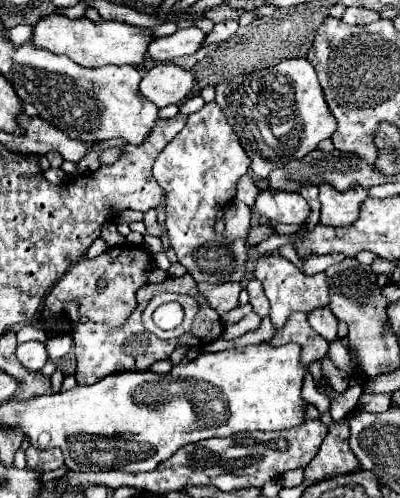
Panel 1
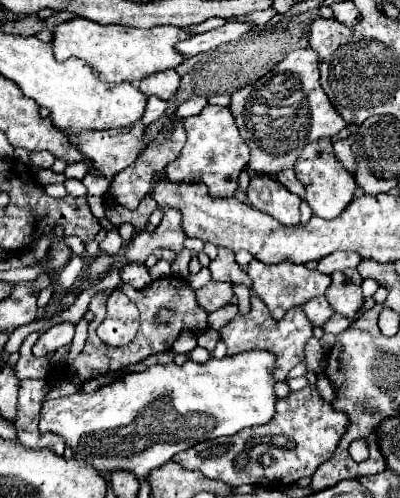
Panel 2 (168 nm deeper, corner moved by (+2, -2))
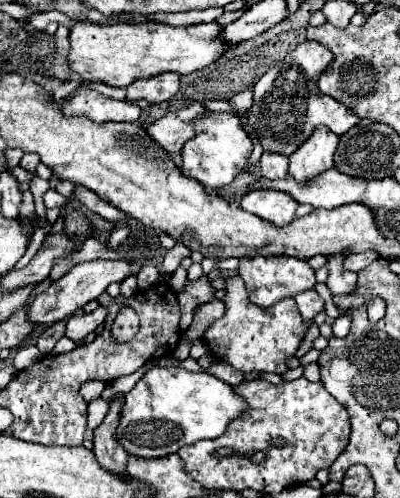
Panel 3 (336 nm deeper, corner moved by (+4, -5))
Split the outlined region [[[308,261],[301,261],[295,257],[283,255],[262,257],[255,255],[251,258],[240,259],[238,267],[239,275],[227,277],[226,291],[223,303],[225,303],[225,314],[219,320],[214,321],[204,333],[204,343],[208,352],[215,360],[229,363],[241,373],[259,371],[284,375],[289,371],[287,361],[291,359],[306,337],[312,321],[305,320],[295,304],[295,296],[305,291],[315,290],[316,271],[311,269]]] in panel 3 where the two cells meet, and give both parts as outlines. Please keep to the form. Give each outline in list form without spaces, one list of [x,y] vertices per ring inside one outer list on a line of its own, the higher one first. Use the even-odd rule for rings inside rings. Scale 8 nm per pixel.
[[[255,255],[240,259],[238,274],[243,278],[248,299],[262,309],[268,309],[283,299],[295,298],[299,293],[315,290],[315,283],[318,281],[316,271],[311,268],[308,261],[301,261],[295,257]]]
[[[236,275],[227,277],[225,298],[222,300],[225,314],[207,328],[203,340],[214,359],[225,361],[244,374],[252,371],[287,373],[287,361],[295,355],[312,324],[301,316],[294,298],[283,299],[268,309],[262,309],[248,299],[243,278]]]

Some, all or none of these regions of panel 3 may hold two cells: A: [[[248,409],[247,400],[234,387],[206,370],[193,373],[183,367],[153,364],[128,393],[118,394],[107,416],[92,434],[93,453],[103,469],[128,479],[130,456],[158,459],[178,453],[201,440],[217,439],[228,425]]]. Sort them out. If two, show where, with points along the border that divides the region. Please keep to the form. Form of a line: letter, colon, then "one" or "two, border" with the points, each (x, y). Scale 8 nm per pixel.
A: two, border (122, 394), (123, 402), (113, 436), (129, 456)

